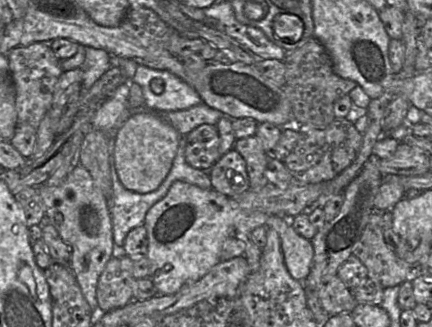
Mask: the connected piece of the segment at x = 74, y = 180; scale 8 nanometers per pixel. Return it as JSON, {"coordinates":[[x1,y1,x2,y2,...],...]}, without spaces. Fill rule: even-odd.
{"coordinates":[[77,165,59,186,48,186,46,183,37,187,45,205,45,221,51,223,62,240,71,247,70,266,82,294,94,311,98,308,97,284,107,262,114,256,114,241,109,200,95,186,88,170],[83,208,94,209,100,220,96,235,89,235,82,227,81,213]]}

